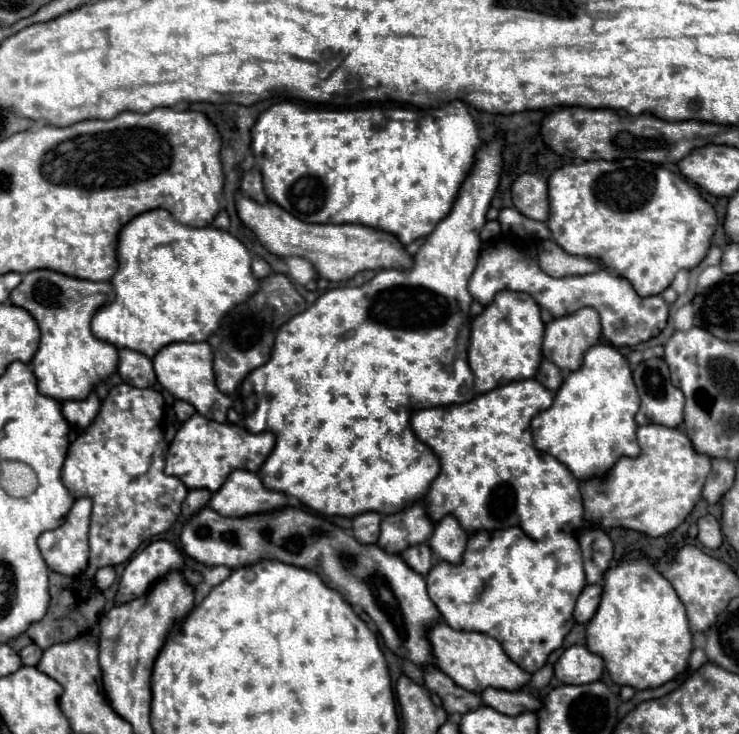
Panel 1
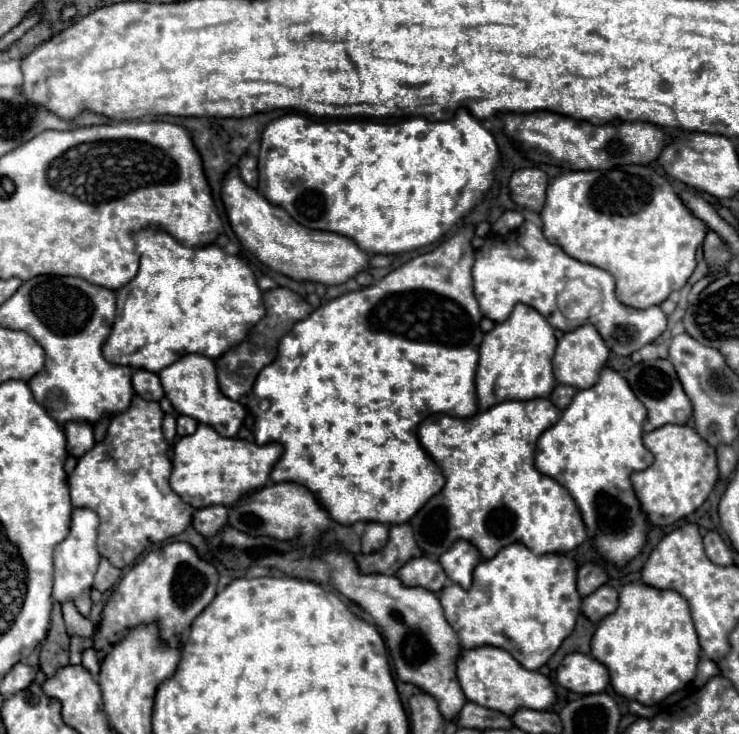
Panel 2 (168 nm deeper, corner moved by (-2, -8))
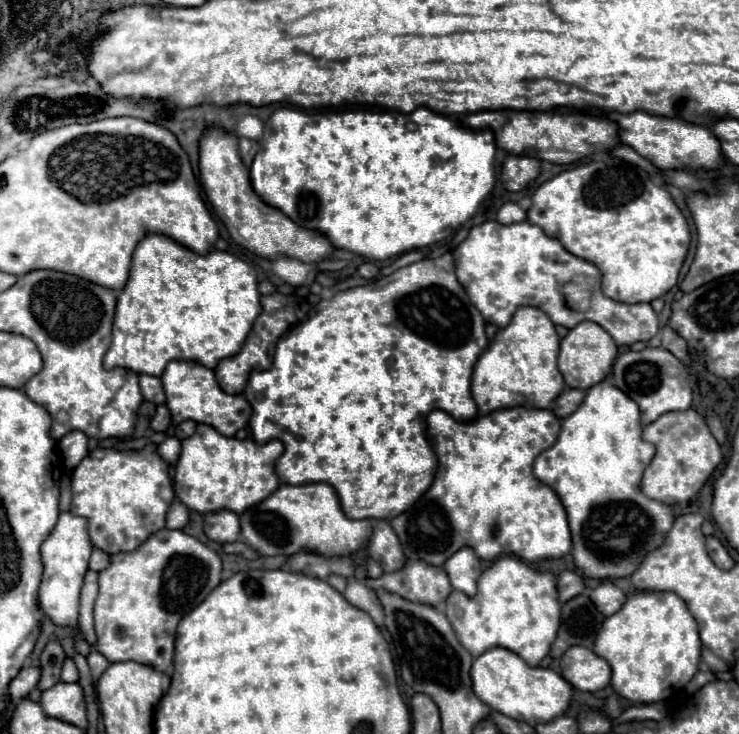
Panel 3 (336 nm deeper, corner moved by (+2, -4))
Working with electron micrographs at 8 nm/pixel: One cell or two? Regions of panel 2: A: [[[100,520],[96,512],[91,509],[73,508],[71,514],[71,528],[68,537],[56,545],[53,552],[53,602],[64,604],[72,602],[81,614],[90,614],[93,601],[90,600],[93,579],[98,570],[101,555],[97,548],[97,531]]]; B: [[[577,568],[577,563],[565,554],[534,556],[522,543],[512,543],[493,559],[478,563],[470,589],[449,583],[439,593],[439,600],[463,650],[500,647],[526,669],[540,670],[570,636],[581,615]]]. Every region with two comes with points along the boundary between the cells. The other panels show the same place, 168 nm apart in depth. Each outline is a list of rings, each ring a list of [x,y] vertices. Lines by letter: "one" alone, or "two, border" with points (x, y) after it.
A: one
B: one

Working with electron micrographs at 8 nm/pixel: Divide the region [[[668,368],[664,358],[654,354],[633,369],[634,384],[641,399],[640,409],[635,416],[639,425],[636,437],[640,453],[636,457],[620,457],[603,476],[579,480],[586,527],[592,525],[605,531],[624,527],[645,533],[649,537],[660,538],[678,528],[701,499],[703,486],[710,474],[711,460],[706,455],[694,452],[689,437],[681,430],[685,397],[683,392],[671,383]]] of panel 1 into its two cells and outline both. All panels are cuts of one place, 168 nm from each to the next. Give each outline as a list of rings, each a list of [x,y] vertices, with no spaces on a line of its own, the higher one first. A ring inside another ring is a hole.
[[[652,355],[647,361],[639,363],[633,369],[633,380],[641,399],[640,409],[636,413],[636,423],[641,425],[658,424],[664,427],[681,428],[685,397],[683,392],[671,383],[669,365],[664,358]]]
[[[641,425],[636,437],[640,447],[636,457],[620,457],[603,476],[579,480],[585,524],[605,531],[624,527],[660,538],[678,528],[701,499],[711,460],[694,452],[681,428]]]

